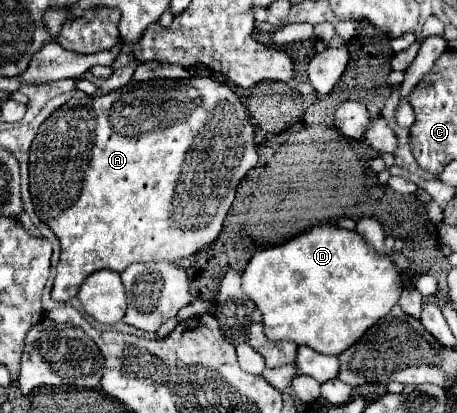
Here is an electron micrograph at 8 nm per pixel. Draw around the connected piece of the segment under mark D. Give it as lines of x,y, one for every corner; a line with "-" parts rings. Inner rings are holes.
317,225
281,245
255,253
243,273
243,291
255,301
257,309
261,309
265,335
269,339
287,339
325,355
339,355
399,301
401,277
395,263
389,257
379,255
357,231

